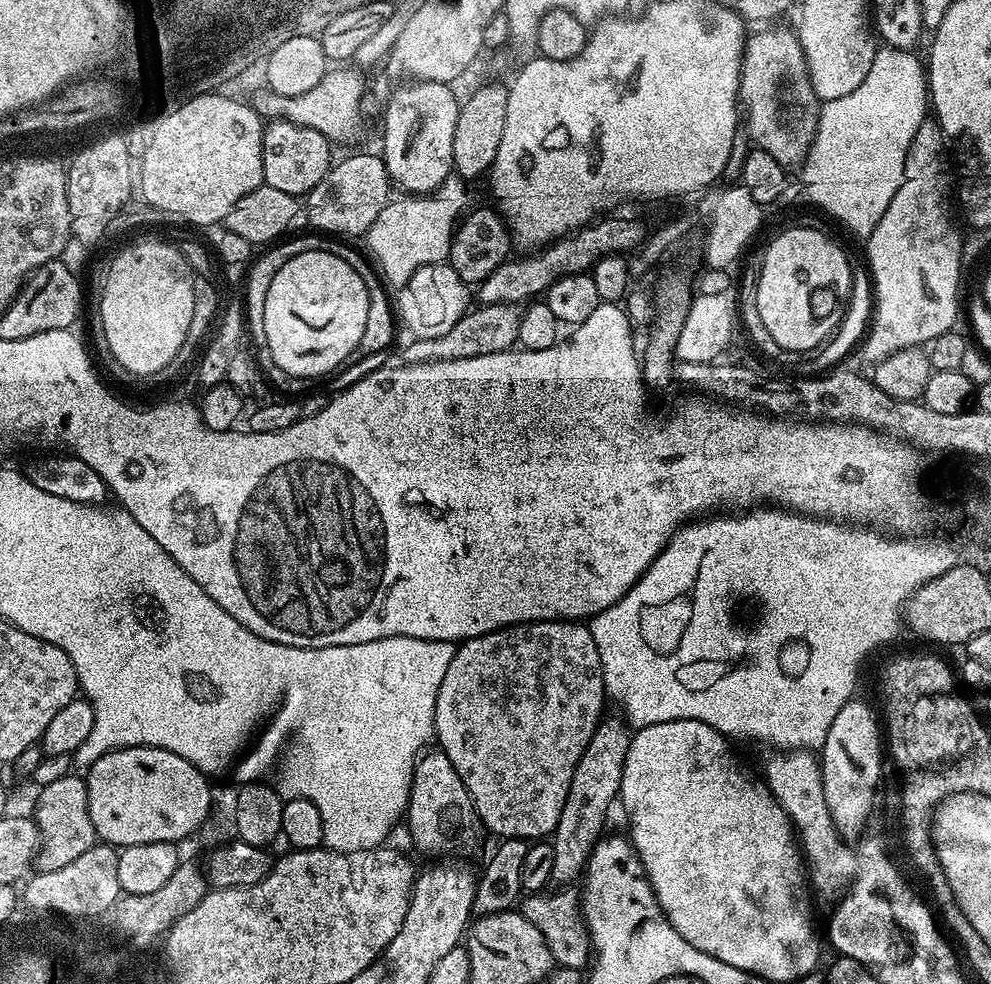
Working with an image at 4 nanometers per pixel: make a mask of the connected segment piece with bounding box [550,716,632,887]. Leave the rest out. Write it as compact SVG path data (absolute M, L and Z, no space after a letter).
M608 716L601 719L578 766L575 767L566 803L562 806L558 826L555 827L550 840L554 854L550 882L555 887L569 887L581 877L593 846L601 839L605 831L603 828L606 814L612 802L614 804L619 797L622 766L625 765L631 737L629 727L621 717Z

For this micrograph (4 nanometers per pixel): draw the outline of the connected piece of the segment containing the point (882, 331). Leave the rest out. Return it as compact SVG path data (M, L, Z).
M926 118L922 122L922 126L918 126L918 134L914 134L914 142L910 142L910 150L906 154L906 166L904 167L904 180L898 186L898 194L894 194L894 198L890 198L890 206L886 206L886 214L882 214L882 218L878 222L878 226L874 226L874 230L866 237L868 244L868 264L870 269L871 283L874 285L874 311L871 313L870 327L867 329L866 339L863 341L864 356L871 362L879 362L884 360L890 354L894 354L903 348L915 348L917 346L927 346L931 344L934 338L938 338L938 334L953 331L956 320L956 299L962 296L962 273L961 273L961 243L962 232L956 229L956 220L952 217L952 204L954 208L954 176L948 173L948 160L950 164L950 152L946 147L946 141L943 132L940 130L939 124L935 119Z

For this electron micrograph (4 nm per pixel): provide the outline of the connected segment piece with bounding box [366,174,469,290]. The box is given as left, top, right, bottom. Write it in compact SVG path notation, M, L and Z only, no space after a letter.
M453 174L434 192L423 196L396 194L386 206L382 206L382 214L374 218L374 226L370 226L366 241L367 251L378 265L379 275L389 289L399 290L406 286L406 282L422 266L447 261L452 234L456 231L462 213L469 207L468 188L469 185L462 177Z

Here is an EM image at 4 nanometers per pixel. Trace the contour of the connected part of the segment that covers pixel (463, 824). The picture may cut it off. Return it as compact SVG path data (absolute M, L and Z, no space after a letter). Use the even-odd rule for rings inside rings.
M428 750L417 760L409 791L407 822L413 846L422 855L432 856L428 858L444 858L447 852L468 852L479 846L482 825L476 807L462 778L458 778L458 770L450 766L450 758L444 752Z

